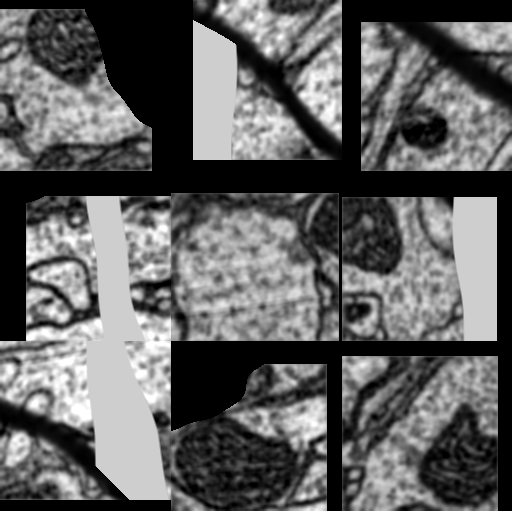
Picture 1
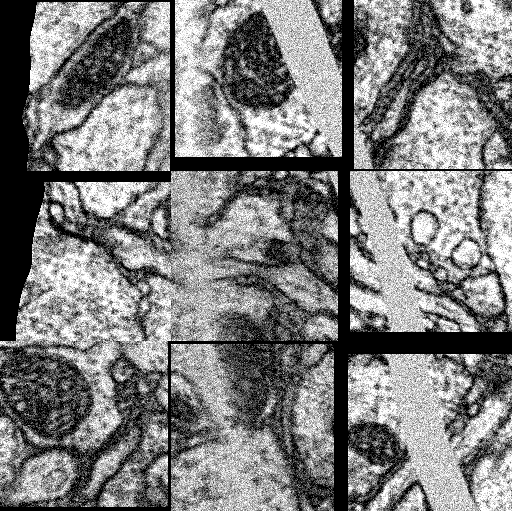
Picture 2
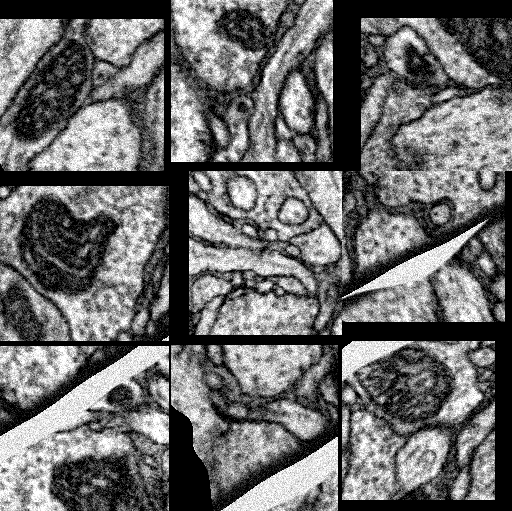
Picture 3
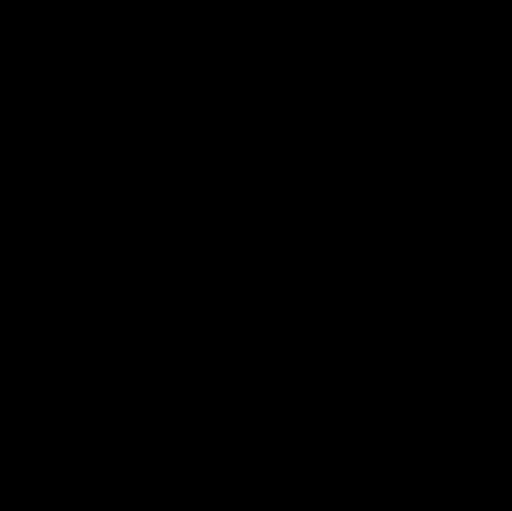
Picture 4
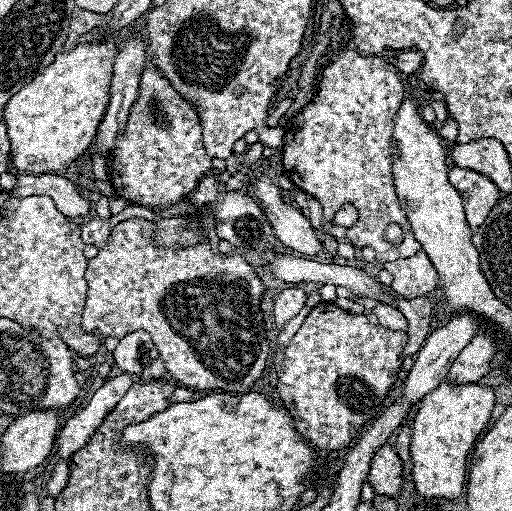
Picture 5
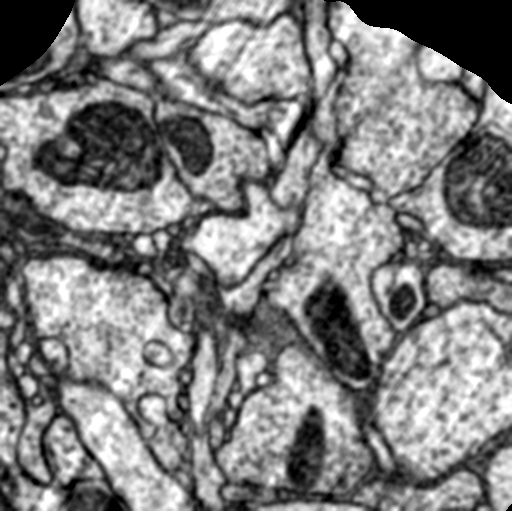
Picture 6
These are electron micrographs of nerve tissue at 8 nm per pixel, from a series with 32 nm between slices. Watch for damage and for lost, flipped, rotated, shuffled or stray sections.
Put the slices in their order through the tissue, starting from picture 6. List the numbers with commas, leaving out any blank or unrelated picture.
6, 2, 3, 1, 5

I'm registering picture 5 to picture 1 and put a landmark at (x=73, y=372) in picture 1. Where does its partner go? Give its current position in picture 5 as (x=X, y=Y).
(x=359, y=176)

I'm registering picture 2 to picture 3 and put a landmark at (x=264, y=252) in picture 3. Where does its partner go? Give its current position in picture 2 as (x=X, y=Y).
(x=431, y=289)

